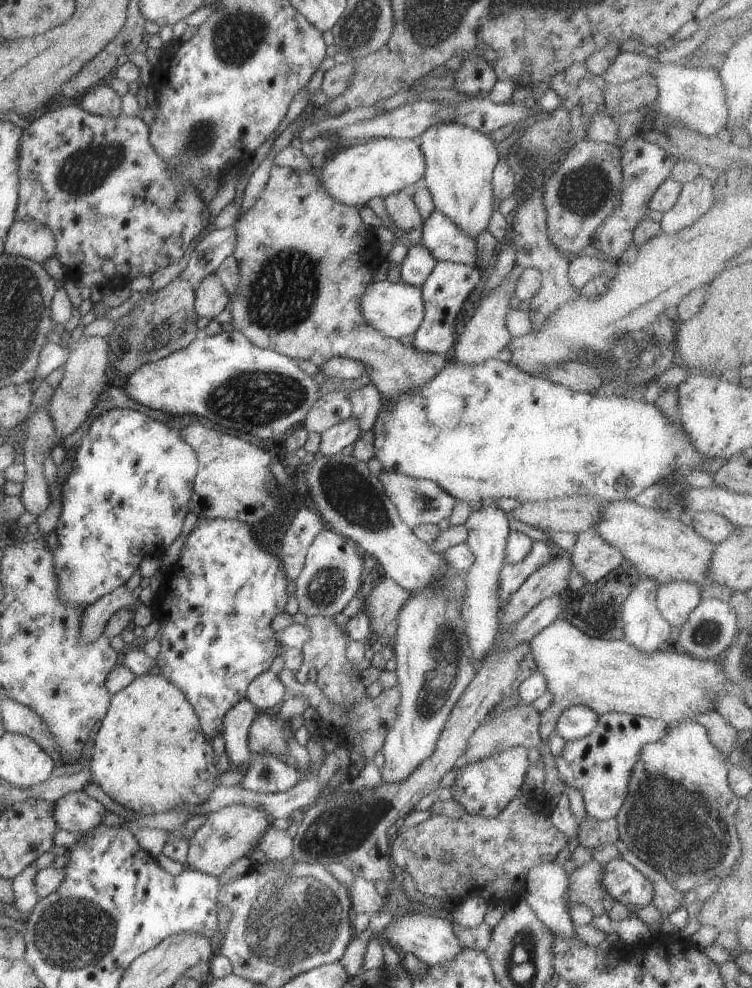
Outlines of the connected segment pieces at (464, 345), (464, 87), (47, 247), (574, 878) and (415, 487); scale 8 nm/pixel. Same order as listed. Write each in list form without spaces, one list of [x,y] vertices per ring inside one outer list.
[[[507,277],[500,286],[496,286],[478,306],[478,310],[464,321],[464,330],[458,336],[458,344],[454,346],[454,357],[451,359],[460,364],[482,364],[490,359],[497,359],[498,354],[508,346],[513,338],[506,328],[506,314],[511,310],[510,298],[514,295],[517,280]]]
[[[470,54],[455,72],[455,89],[468,98],[485,99],[499,82],[494,68],[478,54]]]
[[[16,217],[6,234],[4,253],[43,264],[56,256],[54,232],[42,224]]]
[[[595,859],[574,870],[570,874],[570,884],[564,896],[566,905],[584,904],[592,910],[596,918],[603,914],[608,915],[617,901],[610,896],[610,892],[606,892],[606,888],[600,882],[602,870],[604,864],[599,864]]]
[[[382,470],[379,480],[386,495],[396,506],[400,519],[412,530],[420,525],[438,525],[441,520],[450,517],[454,506],[456,506],[456,499],[434,482],[406,476],[400,472],[388,472],[388,470]]]

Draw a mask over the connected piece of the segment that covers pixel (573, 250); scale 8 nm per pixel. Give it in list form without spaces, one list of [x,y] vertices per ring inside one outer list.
[[[586,138],[558,161],[558,167],[544,186],[544,208],[548,236],[563,254],[576,256],[591,246],[596,232],[602,228],[600,224],[620,206],[622,178],[622,150],[612,143]]]

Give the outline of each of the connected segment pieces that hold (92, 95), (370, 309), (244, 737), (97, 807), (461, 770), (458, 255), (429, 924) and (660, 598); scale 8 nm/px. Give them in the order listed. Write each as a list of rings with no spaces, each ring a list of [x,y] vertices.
[[[109,83],[102,84],[84,94],[84,98],[80,100],[80,108],[89,114],[116,118],[123,113],[122,97],[114,92]]]
[[[380,280],[373,282],[366,288],[364,296],[360,298],[360,308],[366,322],[382,332],[384,336],[398,340],[402,336],[411,335],[422,325],[425,314],[422,292],[420,287],[409,286],[404,282],[390,282]]]
[[[243,699],[232,706],[226,716],[222,718],[222,738],[226,743],[226,756],[231,764],[236,766],[248,766],[252,753],[248,747],[248,736],[252,722],[256,720],[259,711],[250,703],[250,700]]]
[[[84,791],[70,792],[54,803],[54,820],[67,832],[86,833],[104,822],[106,808]]]
[[[520,746],[504,750],[484,760],[460,763],[454,771],[456,780],[450,786],[452,798],[466,810],[467,814],[480,814],[485,818],[498,816],[512,800],[521,795],[521,787],[528,768],[528,749]]]
[[[438,211],[424,219],[421,245],[434,256],[436,261],[478,264],[476,240],[472,240],[472,236],[466,236],[452,220]]]
[[[416,912],[408,914],[408,916],[400,916],[398,920],[393,920],[379,935],[388,940],[393,948],[403,950],[406,954],[411,952],[427,967],[432,967],[438,966],[438,964],[448,964],[458,954],[462,954],[464,946],[454,933],[453,926],[446,918],[423,916]]]
[[[670,580],[667,584],[660,584],[656,590],[658,611],[677,630],[703,600],[700,592],[698,584],[686,580]]]

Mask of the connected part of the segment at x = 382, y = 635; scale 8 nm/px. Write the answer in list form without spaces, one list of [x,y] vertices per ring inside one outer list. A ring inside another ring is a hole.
[[[389,577],[370,582],[366,590],[364,611],[372,622],[372,640],[380,639],[390,642],[398,628],[398,614],[406,600],[410,600],[411,592],[402,588]]]

